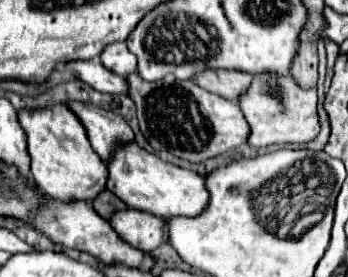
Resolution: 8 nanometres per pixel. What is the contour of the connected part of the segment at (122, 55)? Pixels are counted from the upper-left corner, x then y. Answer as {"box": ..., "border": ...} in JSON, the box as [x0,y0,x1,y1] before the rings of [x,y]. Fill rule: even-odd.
{"box":[100,42,136,76],"border":[[[126,42],[108,44],[100,54],[102,66],[118,76],[130,76],[136,72],[136,56],[126,48]]]}

